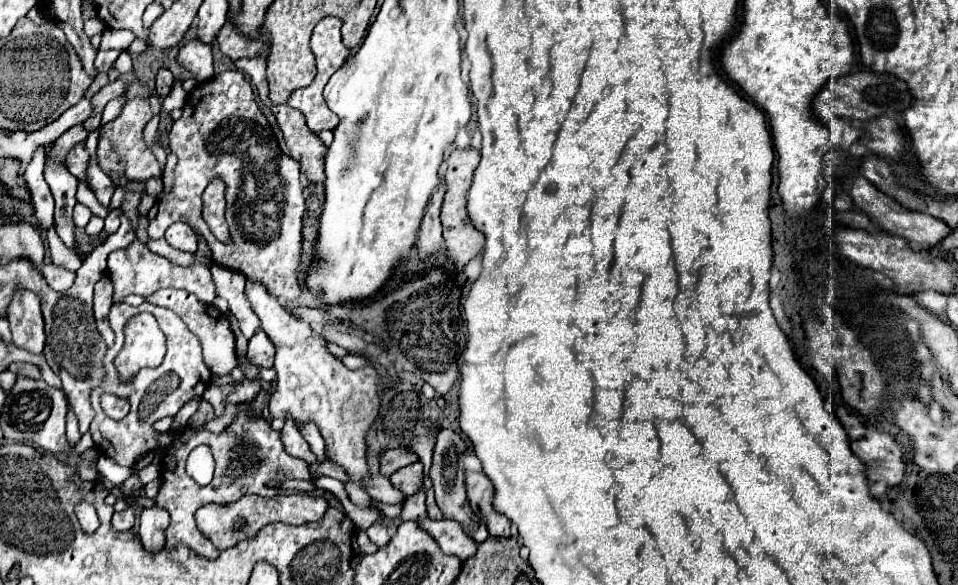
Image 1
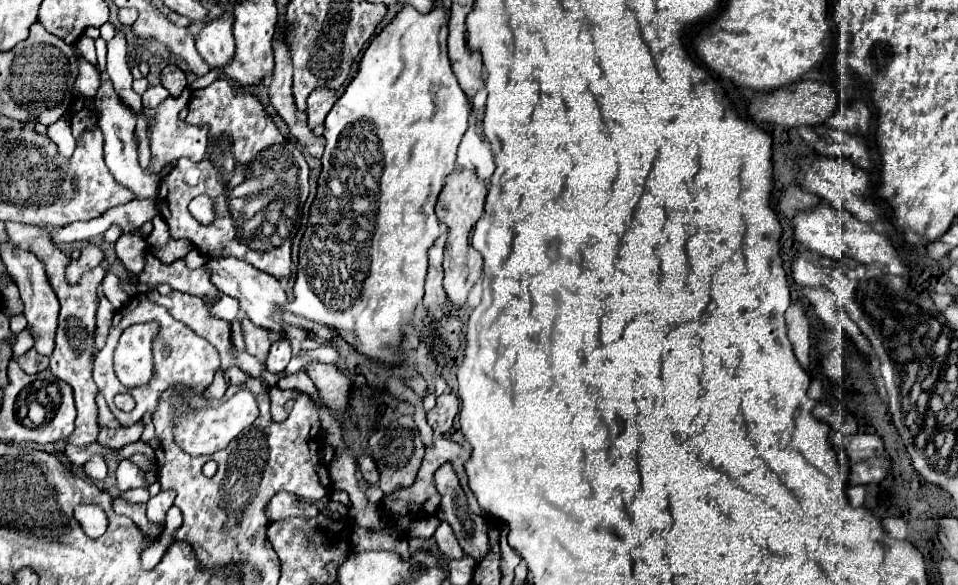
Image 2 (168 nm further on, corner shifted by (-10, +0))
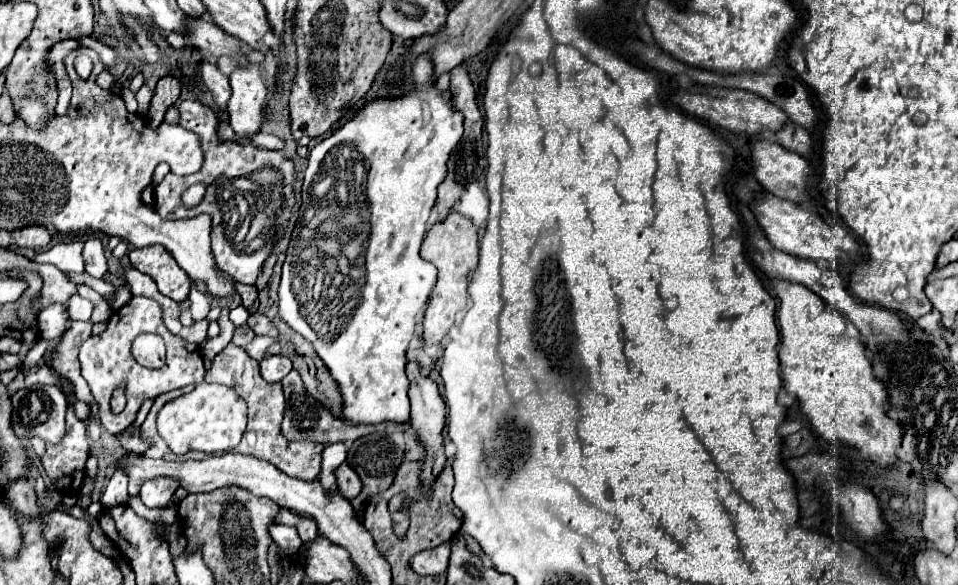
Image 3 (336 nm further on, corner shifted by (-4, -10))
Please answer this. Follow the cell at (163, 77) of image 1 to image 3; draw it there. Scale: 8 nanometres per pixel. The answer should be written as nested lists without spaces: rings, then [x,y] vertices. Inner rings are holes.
[[[166,75],[158,81],[150,109],[148,109],[148,123],[152,127],[158,127],[164,121],[164,113],[170,105],[174,105],[180,97],[180,81],[172,75]]]

